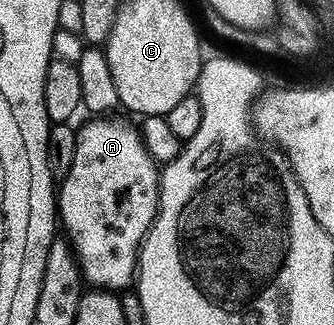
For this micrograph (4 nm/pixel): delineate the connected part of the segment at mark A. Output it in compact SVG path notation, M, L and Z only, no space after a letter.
M93 117L90 123L79 127L75 161L60 180L56 197L59 223L64 238L77 256L82 280L90 288L121 293L134 286L141 243L157 215L159 164L147 153L136 126L132 127L125 119L113 118L117 117Z

